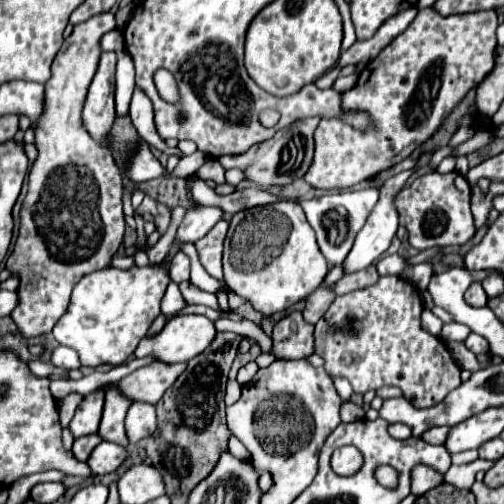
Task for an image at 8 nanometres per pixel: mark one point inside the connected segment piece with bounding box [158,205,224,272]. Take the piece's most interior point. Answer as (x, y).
(199, 220)

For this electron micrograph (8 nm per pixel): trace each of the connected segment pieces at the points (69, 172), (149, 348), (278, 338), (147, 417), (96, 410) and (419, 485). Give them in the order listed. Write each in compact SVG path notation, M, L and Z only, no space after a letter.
M114 13L98 15L98 19L88 19L74 27L72 35L64 41L62 51L54 57L52 77L46 81L44 91L44 111L34 125L38 157L32 163L28 175L28 193L20 209L20 233L12 255L6 261L6 269L18 277L18 305L12 311L12 319L24 337L38 337L50 333L58 319L66 313L70 303L70 293L74 285L88 273L110 267L114 253L118 251L124 235L124 213L122 213L122 177L112 159L112 153L98 145L80 121L82 99L86 97L88 85L96 73L100 59L100 37L116 29Z
M176 315L172 317L164 329L158 335L142 339L142 343L136 347L136 357L152 357L160 363L188 363L192 357L200 355L214 339L216 329L214 323L204 315Z
M298 311L290 313L282 321L278 321L272 329L272 355L276 359L304 359L304 357L308 357L314 351L312 331L314 331L314 327L310 323L304 323L304 319Z
M132 403L126 415L126 435L130 443L138 443L140 439L150 437L156 431L156 409L146 403Z
M98 391L84 397L82 407L78 407L74 419L70 421L70 433L74 435L74 439L86 437L98 431L100 417L102 417L102 405L104 405L104 395L98 395Z
M416 467L414 475L412 475L412 493L414 495L424 495L426 491L438 487L442 483L442 479L444 477L430 471L430 467Z

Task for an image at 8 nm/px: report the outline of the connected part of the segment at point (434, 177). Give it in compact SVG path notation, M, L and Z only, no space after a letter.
M452 171L452 173L428 173L414 179L408 187L404 187L396 199L394 207L400 217L400 225L408 229L408 241L414 249L422 251L428 247L450 247L450 245L464 245L474 235L474 219L470 213L470 185L466 179Z

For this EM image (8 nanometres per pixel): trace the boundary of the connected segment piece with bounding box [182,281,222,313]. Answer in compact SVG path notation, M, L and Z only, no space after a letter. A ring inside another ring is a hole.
M184 281L184 283L182 283L182 295L184 295L184 299L186 299L188 303L192 303L192 305L206 305L206 307L212 307L214 311L222 313L216 295L198 289L198 287L192 285L190 281Z

